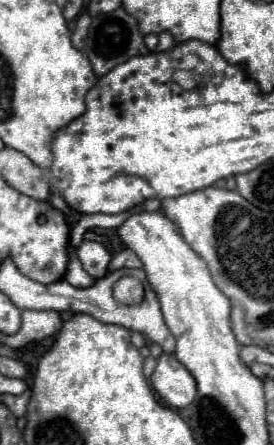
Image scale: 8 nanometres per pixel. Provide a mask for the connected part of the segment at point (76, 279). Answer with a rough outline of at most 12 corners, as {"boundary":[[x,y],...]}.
{"boundary":[[67,246],[65,280],[75,288],[93,286],[95,278],[83,270],[73,246]]}

